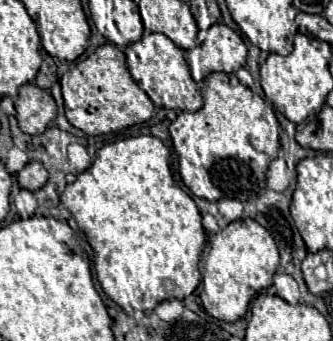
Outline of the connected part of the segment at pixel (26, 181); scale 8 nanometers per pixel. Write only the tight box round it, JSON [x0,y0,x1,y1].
[18,162,48,190]

